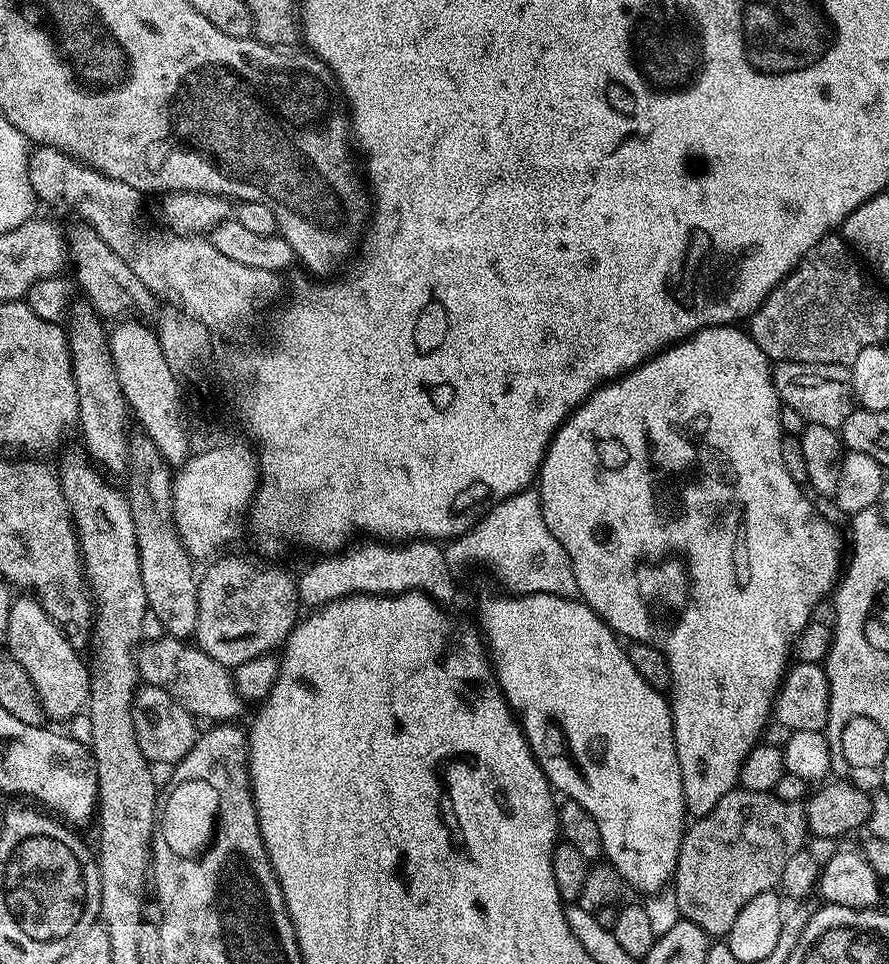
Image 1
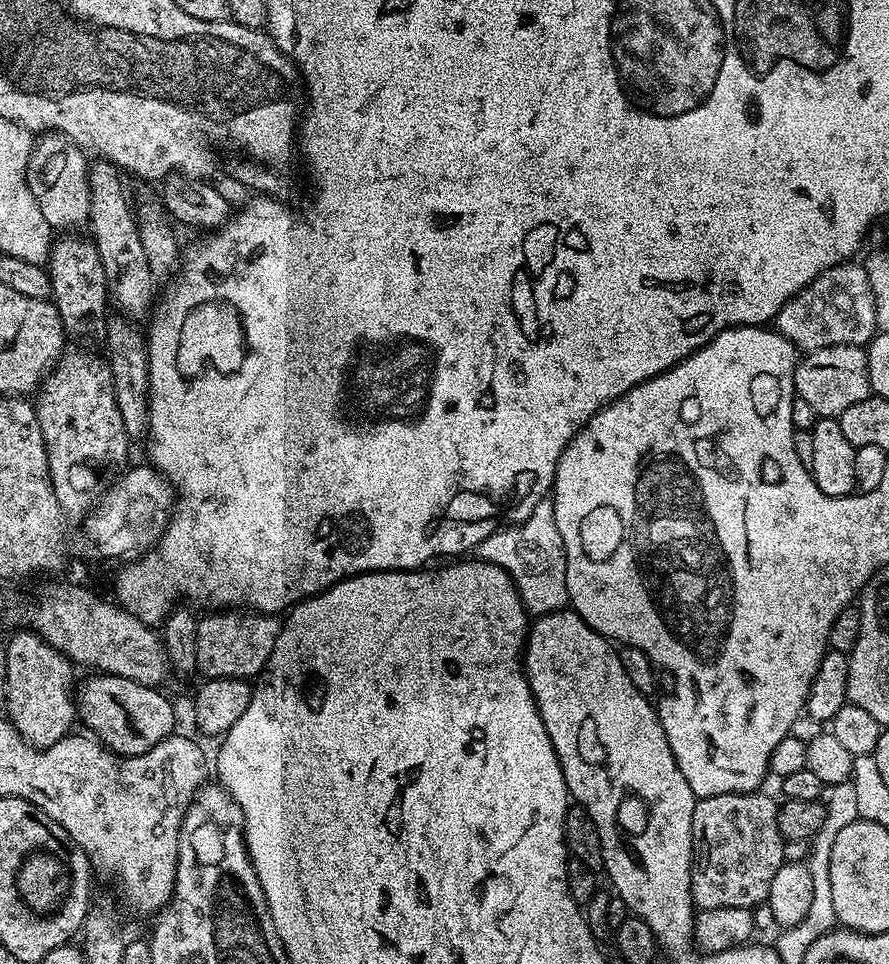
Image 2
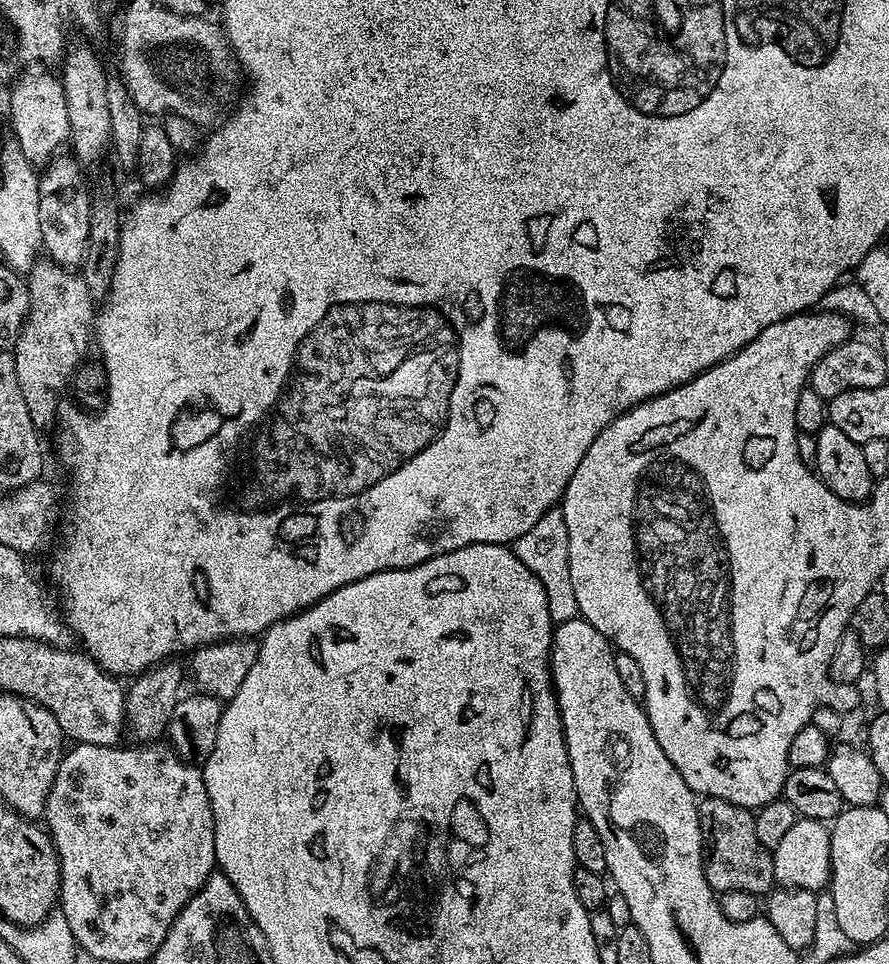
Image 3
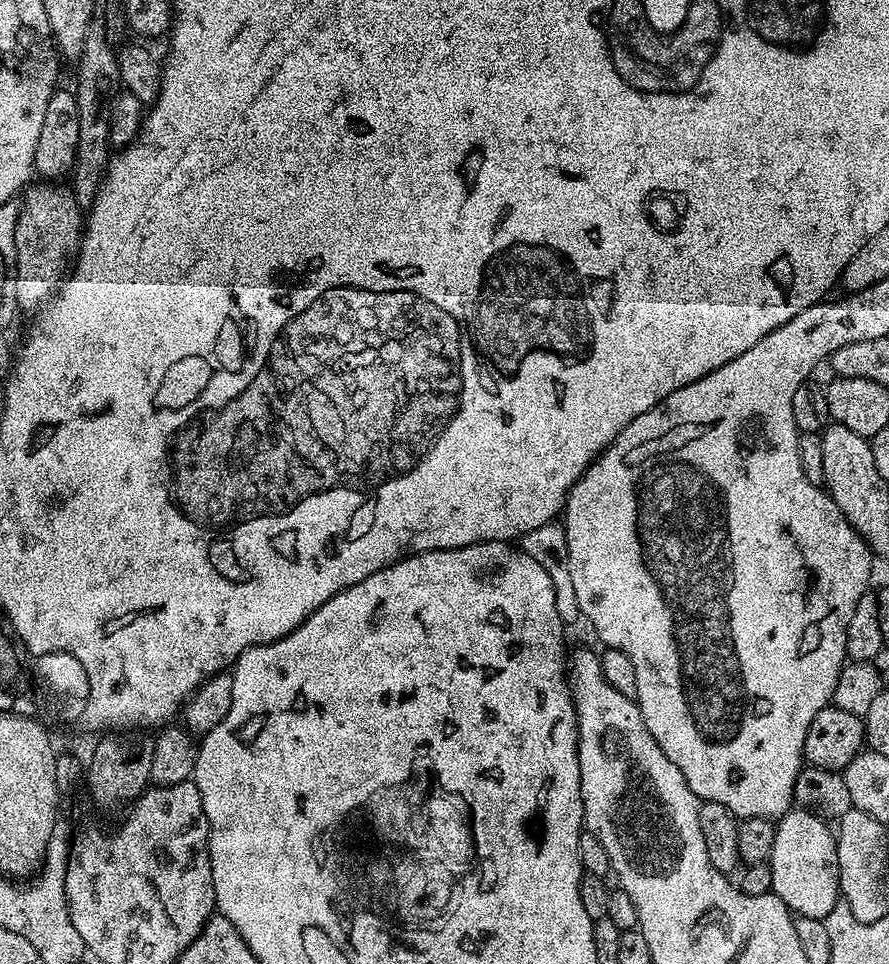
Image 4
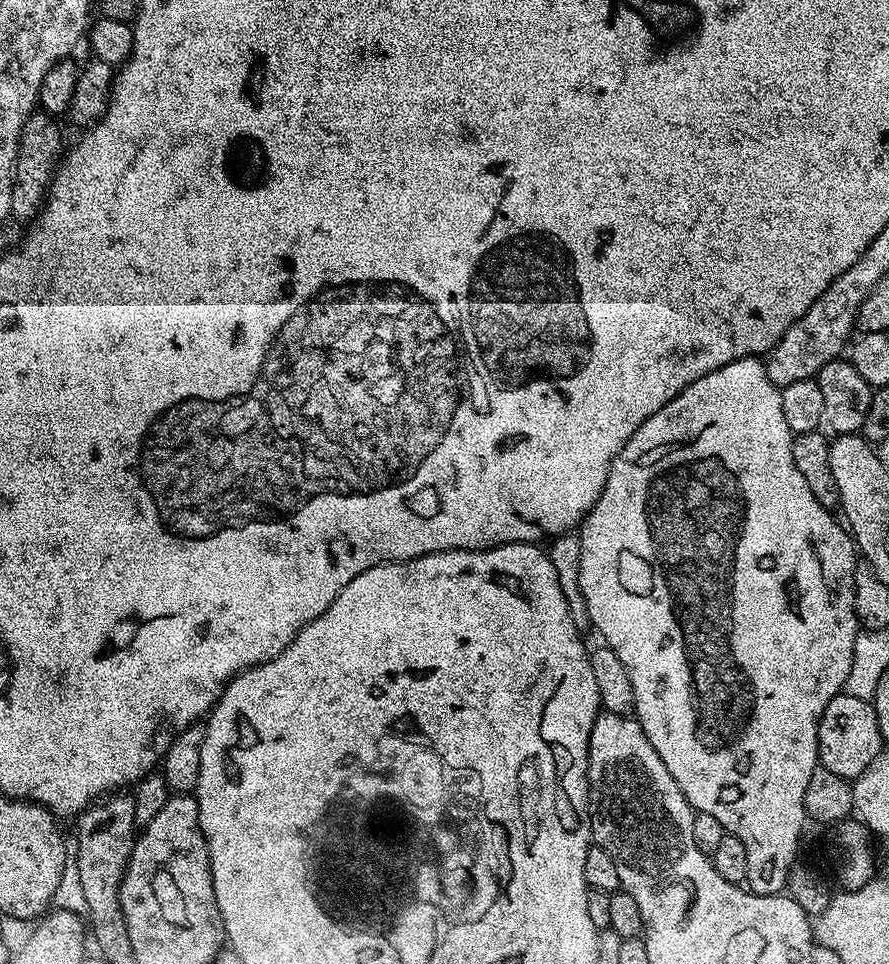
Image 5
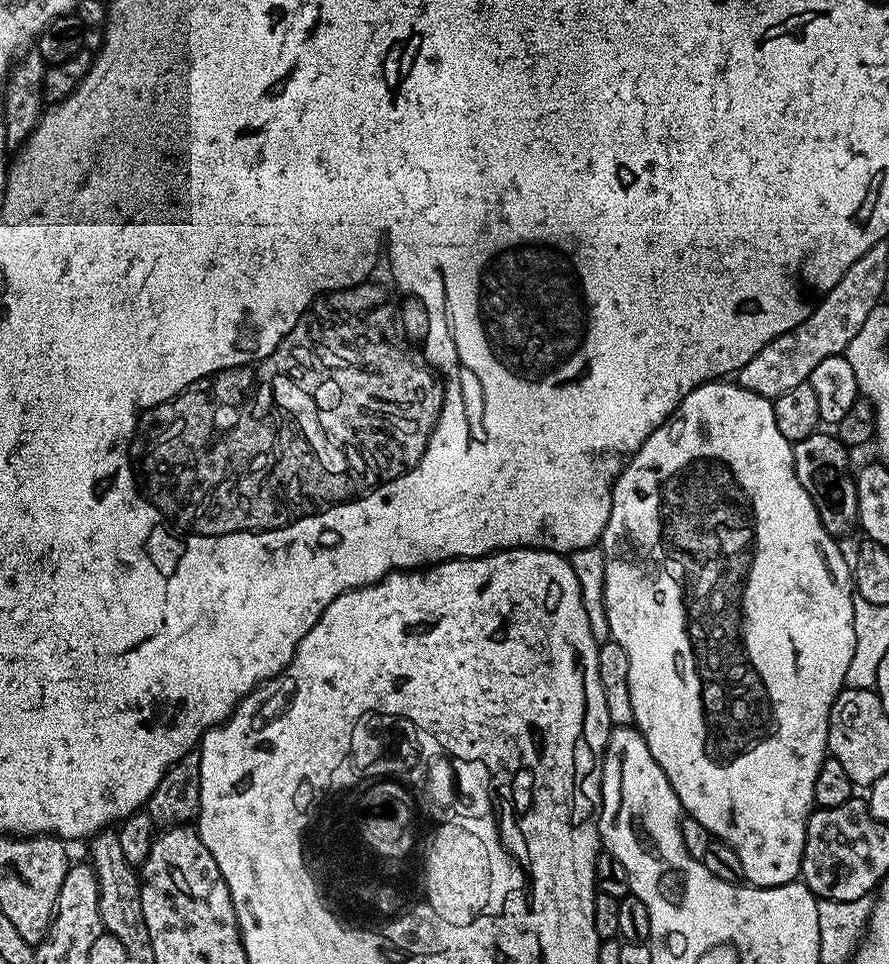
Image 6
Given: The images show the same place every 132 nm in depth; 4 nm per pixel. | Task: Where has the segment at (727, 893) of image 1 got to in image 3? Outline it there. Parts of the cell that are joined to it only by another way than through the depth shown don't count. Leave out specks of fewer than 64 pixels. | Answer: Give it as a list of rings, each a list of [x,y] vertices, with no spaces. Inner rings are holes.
[[[713,796],[703,797],[698,804],[700,810],[700,833],[704,839],[704,873],[706,882],[712,891],[722,892],[749,892],[758,897],[771,893],[774,888],[774,862],[772,853],[762,842],[758,842],[758,834],[754,831],[756,817],[753,809],[734,806],[734,802],[726,802],[722,798]]]

